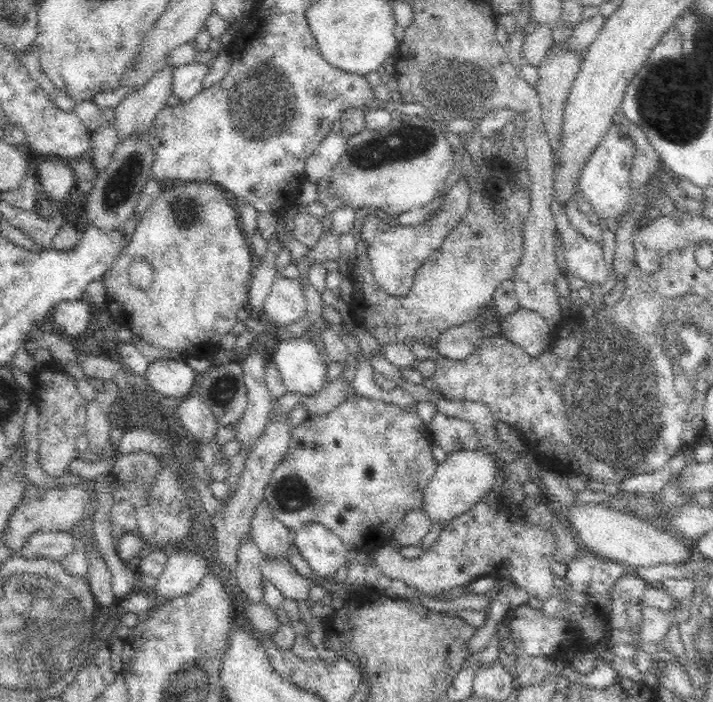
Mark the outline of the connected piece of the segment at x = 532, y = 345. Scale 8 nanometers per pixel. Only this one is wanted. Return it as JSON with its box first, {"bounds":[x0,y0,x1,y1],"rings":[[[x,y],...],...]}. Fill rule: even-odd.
{"bounds":[500,309,548,358],"rings":[[[517,309],[500,321],[500,336],[532,358],[543,354],[548,346],[544,319],[525,309]]]}

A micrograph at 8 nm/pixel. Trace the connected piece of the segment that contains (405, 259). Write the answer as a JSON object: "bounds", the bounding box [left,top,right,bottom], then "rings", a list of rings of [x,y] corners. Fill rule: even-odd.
{"bounds":[362,178,471,297],"rings":[[[455,178],[452,189],[443,195],[442,205],[426,216],[425,223],[418,226],[402,226],[386,224],[384,220],[372,214],[364,219],[362,224],[362,242],[370,260],[373,279],[390,297],[404,297],[412,288],[415,274],[420,265],[440,246],[448,237],[460,220],[468,212],[468,200],[471,190],[464,179]]]}

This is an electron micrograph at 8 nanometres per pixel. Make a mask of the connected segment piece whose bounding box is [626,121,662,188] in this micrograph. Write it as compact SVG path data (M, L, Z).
M627 122L626 129L629 137L636 143L636 157L631 180L633 180L633 188L638 188L640 184L646 184L650 178L662 170L662 161L638 123Z

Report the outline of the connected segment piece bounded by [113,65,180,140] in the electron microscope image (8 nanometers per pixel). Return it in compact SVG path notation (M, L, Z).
M166 66L150 80L144 90L122 100L114 109L116 120L113 126L118 133L118 140L130 133L148 132L158 113L173 104L171 97L174 94L174 72L179 67Z

